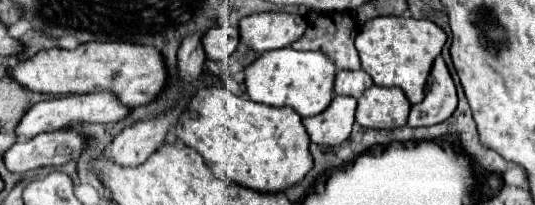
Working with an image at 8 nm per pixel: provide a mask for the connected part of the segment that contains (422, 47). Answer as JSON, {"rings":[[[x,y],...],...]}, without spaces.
{"rings":[[[379,16],[367,20],[357,34],[355,48],[359,52],[361,68],[373,78],[377,86],[397,86],[405,92],[411,104],[423,100],[423,88],[433,66],[433,60],[441,54],[447,34],[431,20],[415,20],[405,16]]]}

